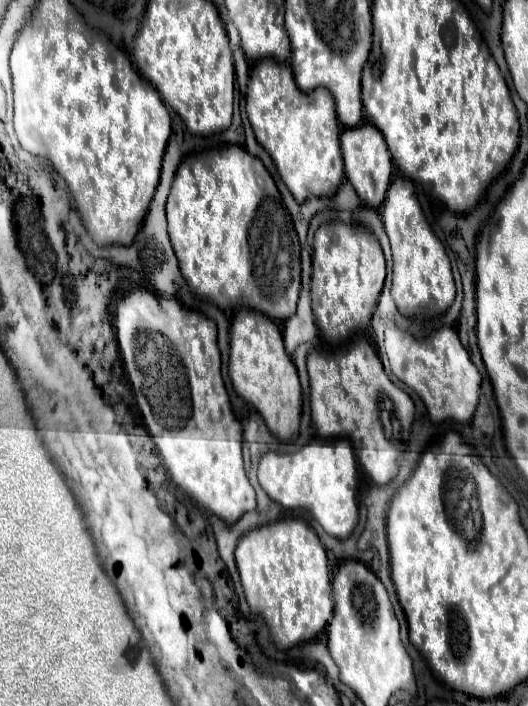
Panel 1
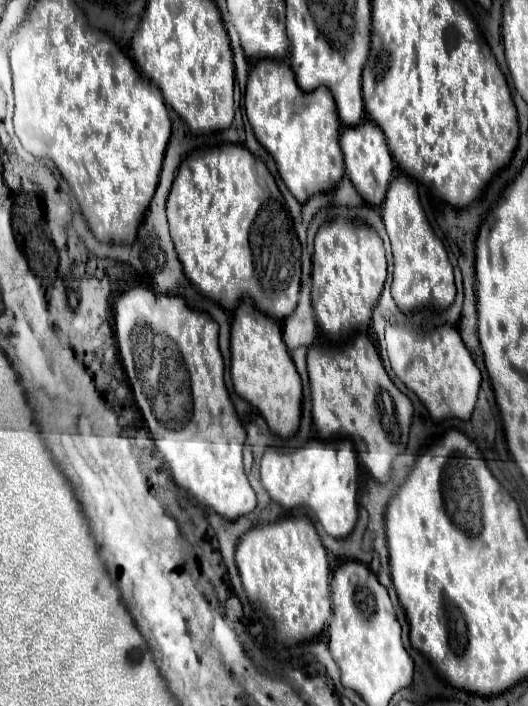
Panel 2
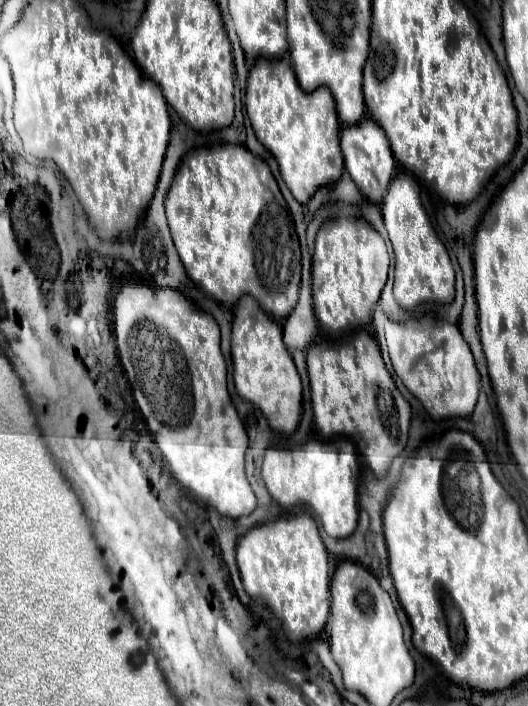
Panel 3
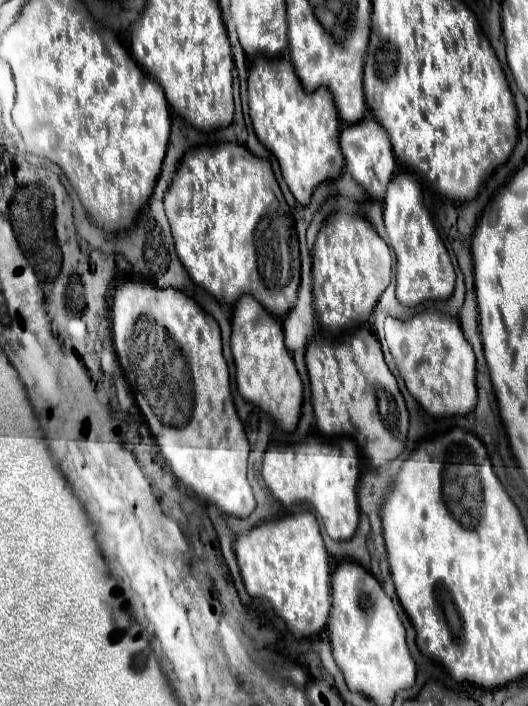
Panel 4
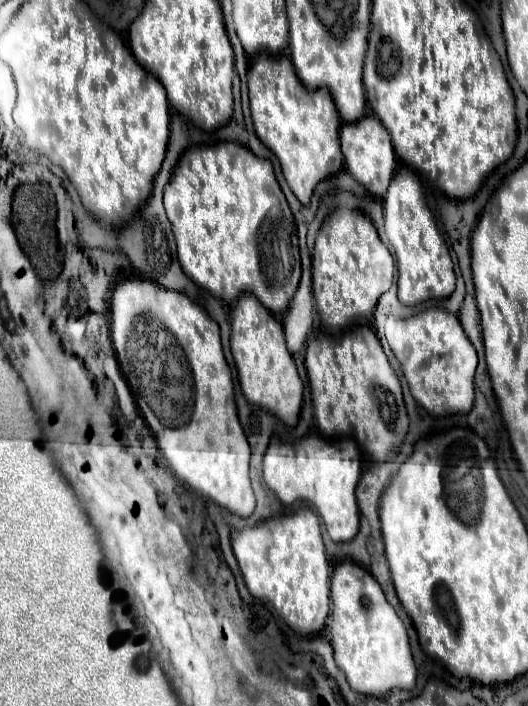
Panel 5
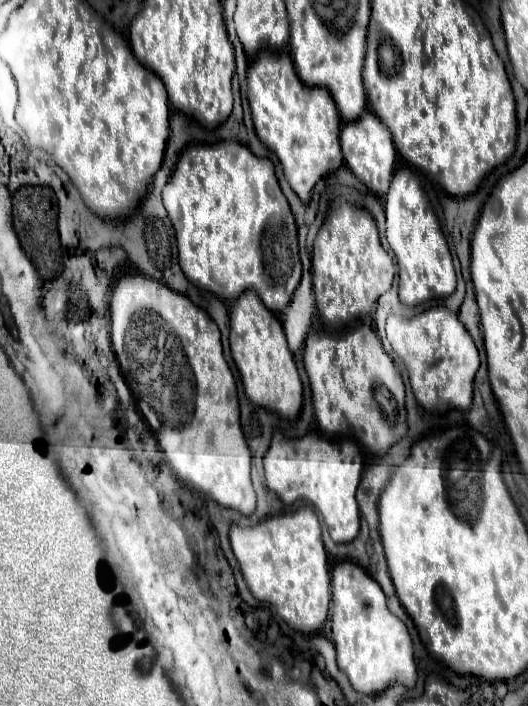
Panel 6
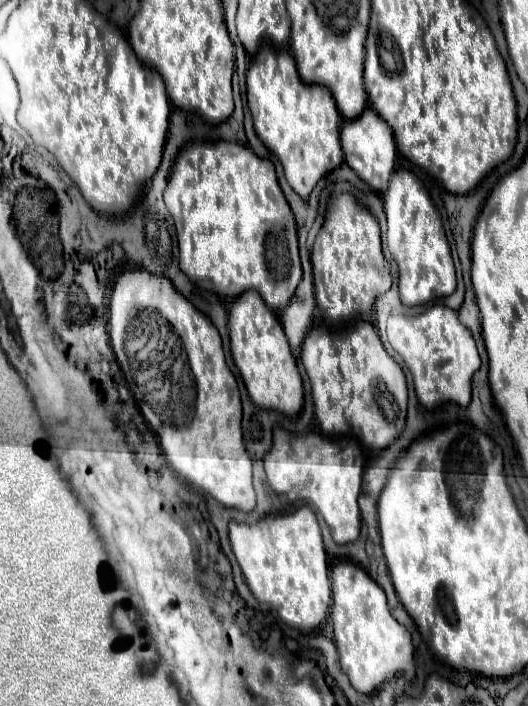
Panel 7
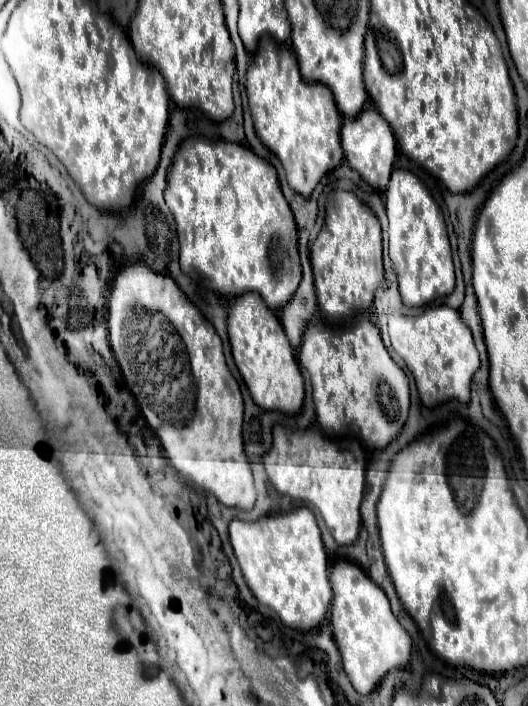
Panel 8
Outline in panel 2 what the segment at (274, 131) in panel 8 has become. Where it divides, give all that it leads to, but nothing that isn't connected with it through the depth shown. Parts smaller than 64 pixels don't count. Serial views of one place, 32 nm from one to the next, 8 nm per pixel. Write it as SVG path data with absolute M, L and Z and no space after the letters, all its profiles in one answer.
M264 58L250 72L244 104L256 140L272 154L280 178L300 204L314 194L328 194L336 188L344 176L344 160L336 104L328 88L306 94L296 86L286 62Z

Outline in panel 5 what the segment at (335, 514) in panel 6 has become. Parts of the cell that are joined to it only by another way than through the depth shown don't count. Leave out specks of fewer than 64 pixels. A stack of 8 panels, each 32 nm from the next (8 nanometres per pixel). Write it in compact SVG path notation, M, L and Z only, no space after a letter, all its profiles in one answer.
M304 440L298 446L270 446L264 454L264 482L280 498L282 504L296 500L310 502L326 524L326 530L334 542L352 540L358 532L358 504L356 484L360 478L360 450L354 440L344 440L344 450L328 444L326 440Z

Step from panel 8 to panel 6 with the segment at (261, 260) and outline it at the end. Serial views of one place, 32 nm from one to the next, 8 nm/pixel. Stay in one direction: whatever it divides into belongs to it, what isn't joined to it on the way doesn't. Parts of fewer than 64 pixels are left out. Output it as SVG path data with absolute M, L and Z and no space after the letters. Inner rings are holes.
M218 142L212 146L188 146L180 154L174 174L164 188L164 206L174 226L180 268L188 276L188 280L226 300L234 300L242 292L254 290L260 296L260 300L264 300L264 306L272 312L282 312L290 304L302 274L296 224L288 208L288 200L284 200L284 194L278 186L274 166L268 158L254 156L246 146L238 142ZM266 228L280 228L282 230L280 236L286 236L286 242L280 238L280 248L278 248L280 254L276 252L264 254L262 236ZM290 234L294 234L294 240L288 238ZM290 246L294 246L292 252Z

